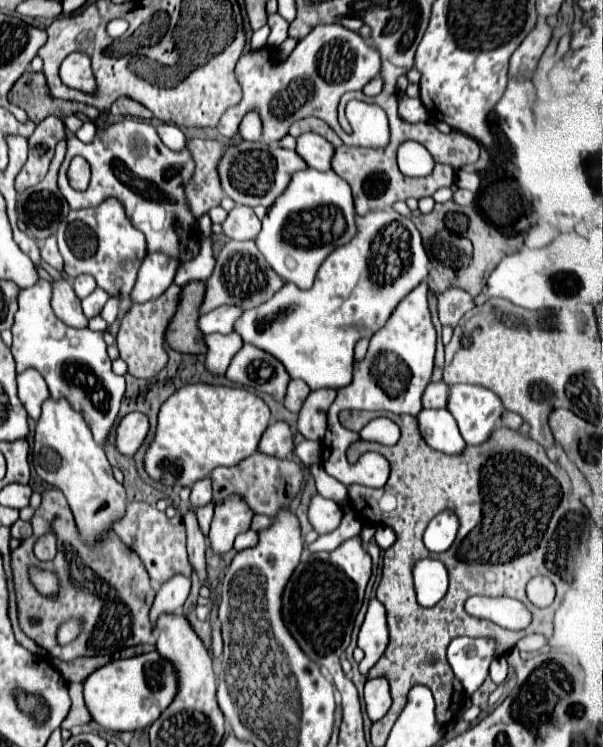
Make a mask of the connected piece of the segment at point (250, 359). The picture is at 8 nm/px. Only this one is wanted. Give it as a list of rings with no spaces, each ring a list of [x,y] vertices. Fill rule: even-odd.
[[[245,343],[243,349],[233,357],[225,375],[229,381],[251,387],[259,393],[269,393],[277,401],[283,401],[287,383],[291,381],[283,363],[267,355],[267,351],[251,347],[251,343]]]

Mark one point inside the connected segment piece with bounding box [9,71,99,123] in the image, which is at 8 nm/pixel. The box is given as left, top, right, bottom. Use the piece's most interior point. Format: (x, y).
(31, 93)

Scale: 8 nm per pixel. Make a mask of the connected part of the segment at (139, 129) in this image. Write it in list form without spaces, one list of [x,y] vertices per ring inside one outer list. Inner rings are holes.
[[[124,117],[123,121],[109,125],[103,133],[97,131],[97,137],[93,143],[81,143],[77,137],[67,141],[67,157],[59,169],[59,191],[63,193],[63,197],[67,199],[71,209],[89,209],[89,207],[95,207],[97,203],[103,203],[103,199],[111,199],[111,197],[119,199],[129,221],[133,223],[133,227],[145,235],[147,253],[163,251],[167,257],[179,259],[179,239],[177,239],[177,233],[173,231],[175,223],[179,221],[185,229],[191,229],[195,225],[195,219],[183,219],[183,217],[187,217],[183,187],[191,179],[191,175],[193,175],[193,161],[191,161],[189,151],[173,153],[171,149],[167,149],[161,143],[155,127],[149,121],[139,121],[135,117]],[[75,155],[85,157],[91,165],[91,183],[89,183],[87,191],[75,191],[67,183],[67,167]]]

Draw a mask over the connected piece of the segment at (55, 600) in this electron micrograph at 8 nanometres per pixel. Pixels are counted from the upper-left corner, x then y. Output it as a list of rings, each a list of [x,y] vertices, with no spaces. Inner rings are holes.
[[[59,489],[43,493],[43,503],[35,511],[31,523],[33,537],[23,539],[23,543],[11,555],[19,625],[27,637],[31,637],[39,647],[47,649],[51,657],[57,657],[61,661],[73,661],[77,657],[97,657],[141,643],[155,643],[155,633],[149,621],[151,603],[155,599],[151,579],[141,559],[135,555],[135,551],[131,551],[131,547],[127,547],[119,539],[119,535],[107,531],[107,535],[103,535],[99,543],[83,543],[83,539],[79,539],[79,531],[75,527],[69,503]],[[45,533],[57,535],[57,555],[53,561],[47,563],[39,561],[33,555],[35,541]],[[31,567],[55,573],[59,579],[59,593],[53,597],[39,595],[39,591],[35,591],[35,585],[29,579]],[[75,617],[81,621],[79,637],[67,645],[59,645],[59,625]]]

